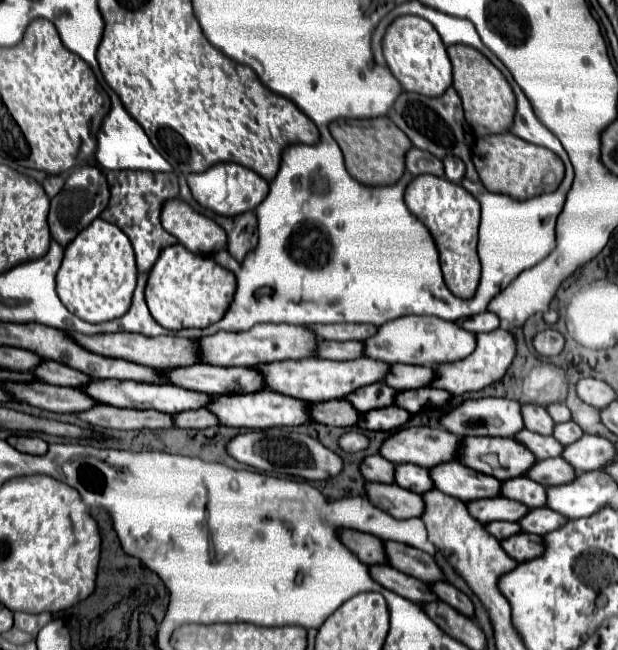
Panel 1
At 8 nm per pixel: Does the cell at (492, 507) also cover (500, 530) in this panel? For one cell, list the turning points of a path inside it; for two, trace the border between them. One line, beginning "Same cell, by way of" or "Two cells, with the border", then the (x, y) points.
Two cells, with the border (484, 525), (488, 524), (489, 522), (496, 521), (518, 522)

